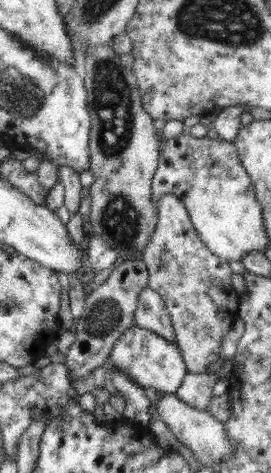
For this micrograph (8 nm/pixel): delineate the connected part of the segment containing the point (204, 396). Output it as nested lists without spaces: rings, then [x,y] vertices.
[[[188,372],[175,393],[181,402],[193,408],[207,411],[213,396],[213,386],[215,386],[218,379],[218,374]]]

